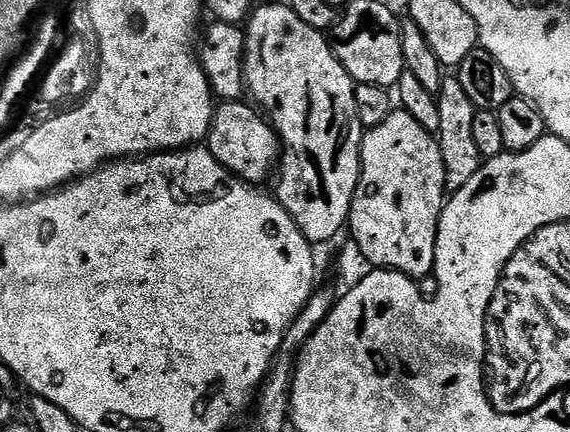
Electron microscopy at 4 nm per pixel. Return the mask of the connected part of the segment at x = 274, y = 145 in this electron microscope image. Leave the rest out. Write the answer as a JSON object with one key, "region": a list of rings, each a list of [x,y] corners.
{"region":[[[225,102],[213,113],[213,125],[207,137],[207,147],[219,163],[234,176],[254,186],[264,185],[269,171],[274,171],[283,145],[277,139],[273,125],[252,103]]]}

